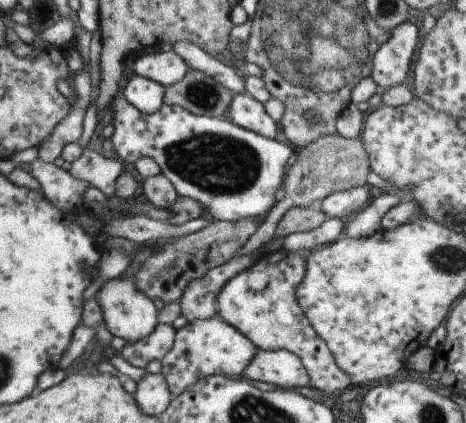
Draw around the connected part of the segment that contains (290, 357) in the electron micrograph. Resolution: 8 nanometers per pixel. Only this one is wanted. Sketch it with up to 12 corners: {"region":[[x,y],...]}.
{"region":[[255,348],[252,381],[304,387],[309,377],[288,350]]}

